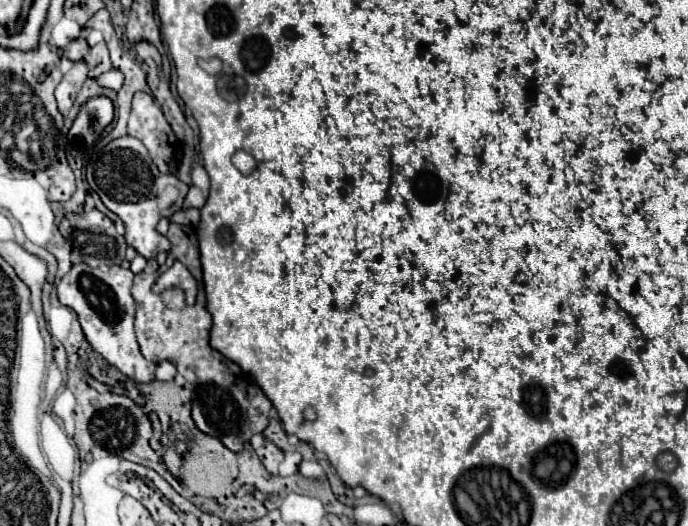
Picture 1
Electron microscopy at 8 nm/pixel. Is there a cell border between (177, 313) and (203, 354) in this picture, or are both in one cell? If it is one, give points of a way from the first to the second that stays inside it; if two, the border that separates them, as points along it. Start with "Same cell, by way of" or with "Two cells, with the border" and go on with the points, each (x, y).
Same cell, by way of (190, 334)

